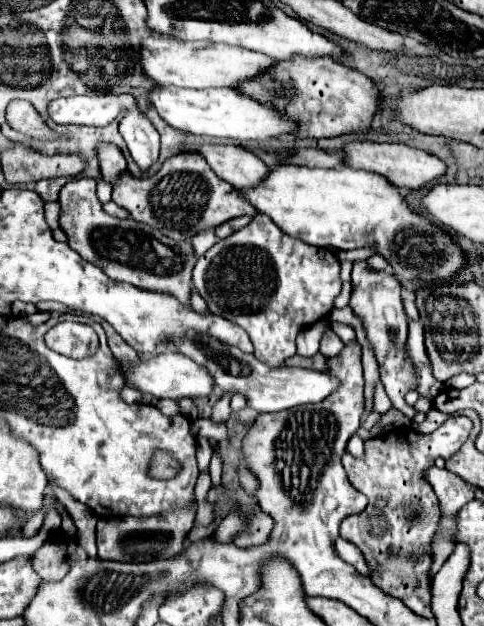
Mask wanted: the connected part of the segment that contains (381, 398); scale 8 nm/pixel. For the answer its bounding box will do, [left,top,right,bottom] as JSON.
[373,382,391,412]

